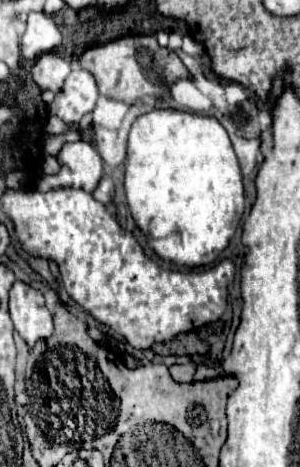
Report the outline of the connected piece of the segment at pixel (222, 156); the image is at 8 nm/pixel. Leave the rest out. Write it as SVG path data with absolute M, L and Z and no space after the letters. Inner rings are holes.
M178 110L140 116L128 138L126 202L148 246L162 260L188 268L212 264L244 214L242 172L222 124Z

